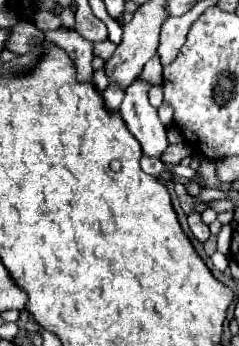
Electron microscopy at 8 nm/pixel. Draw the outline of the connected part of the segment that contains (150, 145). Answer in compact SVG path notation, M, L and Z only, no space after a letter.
M136 80L126 88L126 98L120 106L120 114L128 130L140 142L146 156L160 158L166 152L170 146L166 128L158 120L156 108L148 102L148 86L144 82Z

